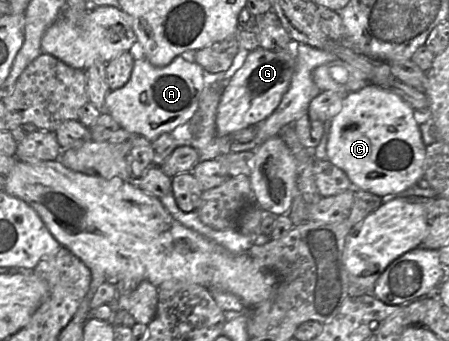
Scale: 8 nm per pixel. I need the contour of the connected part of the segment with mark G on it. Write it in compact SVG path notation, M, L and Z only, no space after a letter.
M297 42L290 43L290 50L273 52L263 48L249 52L243 65L236 70L222 90L216 113L216 132L219 136L233 136L236 132L251 125L257 125L269 117L279 106L282 97L287 92L295 69Z

